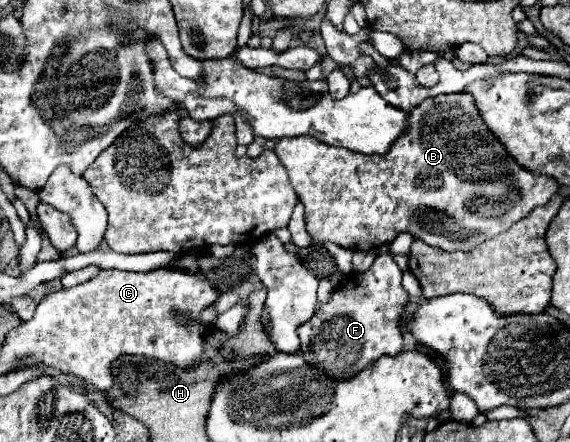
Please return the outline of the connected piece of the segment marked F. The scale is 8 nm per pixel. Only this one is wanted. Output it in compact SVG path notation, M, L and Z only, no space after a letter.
M380 253L368 271L354 273L310 321L298 327L302 357L330 379L350 379L382 355L398 355L406 301L400 267L390 253Z

